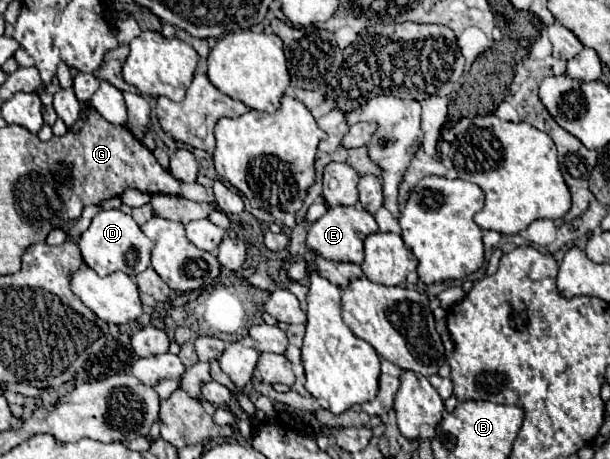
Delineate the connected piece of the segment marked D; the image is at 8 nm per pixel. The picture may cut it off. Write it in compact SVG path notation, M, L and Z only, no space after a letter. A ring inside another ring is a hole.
M110 209L94 215L90 227L80 237L78 247L82 251L86 265L92 267L100 277L110 275L114 271L124 271L126 275L134 277L150 265L150 253L154 249L154 241L150 241L142 233L138 223L130 215L122 213L120 209Z

